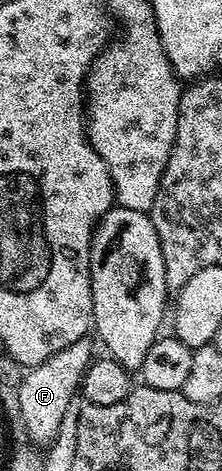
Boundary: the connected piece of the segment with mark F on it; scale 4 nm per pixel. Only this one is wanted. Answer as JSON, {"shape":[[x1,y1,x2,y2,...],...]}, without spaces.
{"shape":[[88,337,80,338,74,344,49,357,43,364,30,367,23,376,19,390,19,421,25,425,29,433,28,441,33,444,50,444,59,432,59,426,64,417,71,413,70,404,78,390,86,368,92,362,95,351]]}

